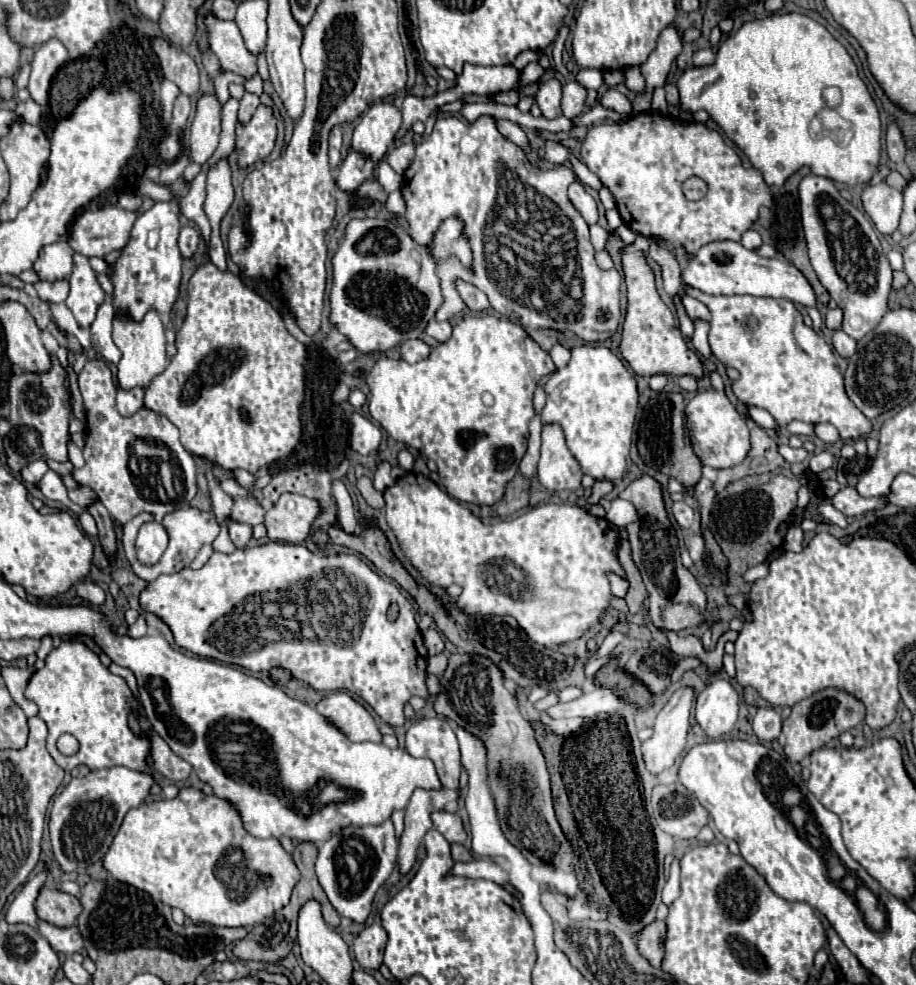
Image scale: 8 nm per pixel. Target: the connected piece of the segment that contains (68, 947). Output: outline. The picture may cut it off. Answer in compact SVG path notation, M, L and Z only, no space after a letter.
M38 922L40 934L44 934L44 938L50 942L50 946L56 952L62 954L72 954L72 952L80 952L84 948L84 940L80 936L78 926L68 926L68 928L58 928L54 924L48 922Z

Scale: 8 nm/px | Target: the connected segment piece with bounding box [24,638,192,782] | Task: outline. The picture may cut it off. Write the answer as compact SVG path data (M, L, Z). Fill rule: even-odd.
M62 638L60 646L48 654L46 666L32 674L24 696L38 706L38 718L42 718L48 726L46 748L54 762L66 772L80 764L90 770L108 766L126 766L132 770L152 768L172 782L186 780L192 772L192 766L176 756L154 730L142 730L140 736L132 732L128 718L130 714L136 718L144 716L142 704L128 688L126 680L114 676L100 662L98 654L78 638ZM64 732L72 734L80 744L74 756L62 756L56 750L56 740Z

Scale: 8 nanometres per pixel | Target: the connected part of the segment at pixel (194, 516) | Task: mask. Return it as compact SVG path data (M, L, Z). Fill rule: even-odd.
M192 506L178 508L178 510L170 512L170 514L166 514L164 520L162 520L162 524L166 526L166 532L168 532L168 536L170 536L170 544L168 544L166 552L162 554L162 558L160 558L156 564L148 566L148 564L142 564L142 562L138 560L136 550L134 550L134 540L136 540L138 528L140 528L144 522L150 522L150 520L152 520L152 516L150 516L148 512L140 512L138 516L134 516L130 522L126 522L126 524L122 526L122 530L124 530L122 544L124 544L126 558L130 560L132 572L134 572L138 578L146 580L146 582L152 582L152 580L156 580L156 578L162 576L162 574L174 574L174 572L186 568L186 566L194 560L194 556L198 554L198 550L200 550L204 544L212 544L214 538L218 536L218 532L220 532L220 526L218 526L218 522L216 522L216 518L214 518L212 512L196 510L196 508L192 508Z

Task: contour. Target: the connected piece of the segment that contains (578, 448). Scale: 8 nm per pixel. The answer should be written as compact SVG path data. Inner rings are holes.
M582 344L574 346L570 354L570 362L550 374L544 384L546 406L542 422L556 422L564 428L568 448L584 474L594 480L620 480L626 470L638 408L636 378L606 346Z

